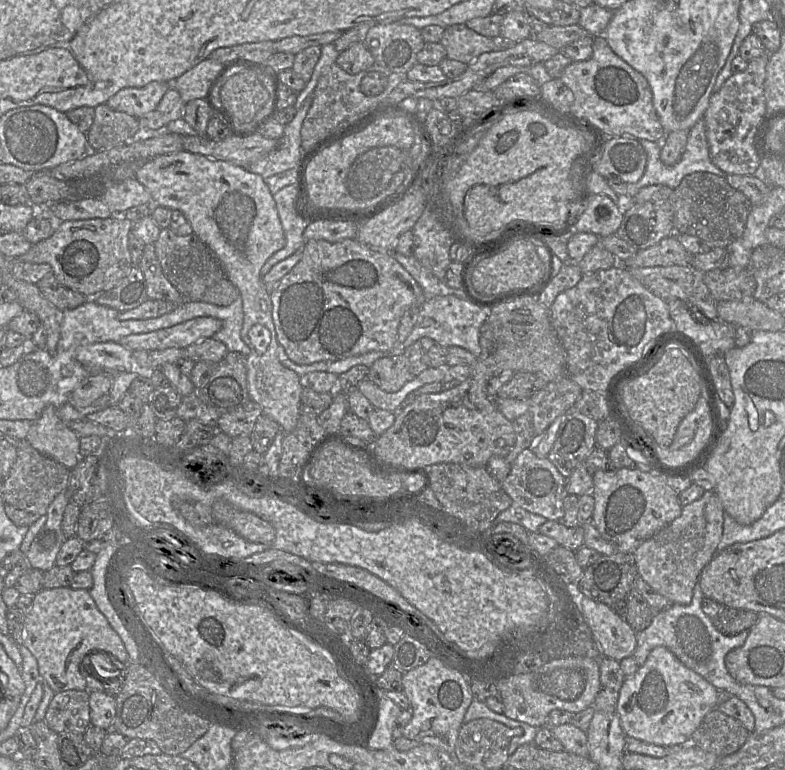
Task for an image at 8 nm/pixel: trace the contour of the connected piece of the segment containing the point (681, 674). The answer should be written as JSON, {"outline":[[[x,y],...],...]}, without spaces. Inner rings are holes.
{"outline":[[[658,646],[634,675],[625,678],[616,712],[626,736],[661,746],[688,744],[705,716],[717,707],[717,694],[705,678],[685,666],[668,648]]]}

